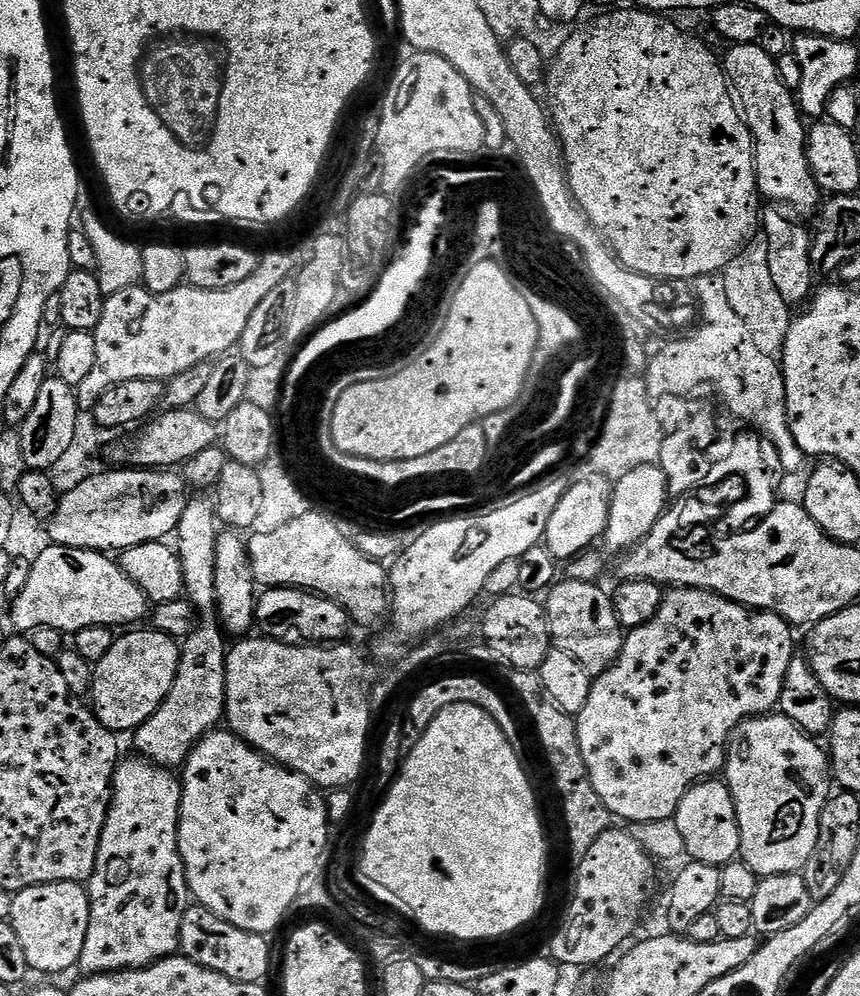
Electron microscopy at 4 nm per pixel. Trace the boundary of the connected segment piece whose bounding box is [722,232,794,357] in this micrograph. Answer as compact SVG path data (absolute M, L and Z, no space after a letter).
M757 233L748 248L728 264L722 275L726 282L726 298L734 312L746 323L758 350L762 350L762 354L767 356L779 357L784 351L786 334L789 333L789 326L794 318L790 314L791 305L782 298L771 277L769 239L764 233Z

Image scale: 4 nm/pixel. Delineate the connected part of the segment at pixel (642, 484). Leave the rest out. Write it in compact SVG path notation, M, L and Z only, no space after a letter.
M659 463L638 466L638 470L630 470L621 480L615 481L610 504L610 518L602 537L605 544L615 554L623 554L630 548L642 543L646 534L654 530L654 526L669 507L670 493L668 479Z

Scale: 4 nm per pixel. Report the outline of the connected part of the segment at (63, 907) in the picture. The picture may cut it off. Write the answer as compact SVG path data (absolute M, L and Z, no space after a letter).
M54 882L42 886L30 886L15 893L12 898L14 934L22 942L22 951L33 973L68 972L80 962L82 946L86 942L86 930L90 926L90 902L84 884Z

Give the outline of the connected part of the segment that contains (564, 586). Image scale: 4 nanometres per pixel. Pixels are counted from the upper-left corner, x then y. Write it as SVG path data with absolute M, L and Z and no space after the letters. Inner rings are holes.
M564 578L548 589L543 601L553 645L570 654L570 658L578 658L594 678L616 661L626 635L618 622L618 614L614 614L611 595L607 591L604 593L598 585L591 580Z

